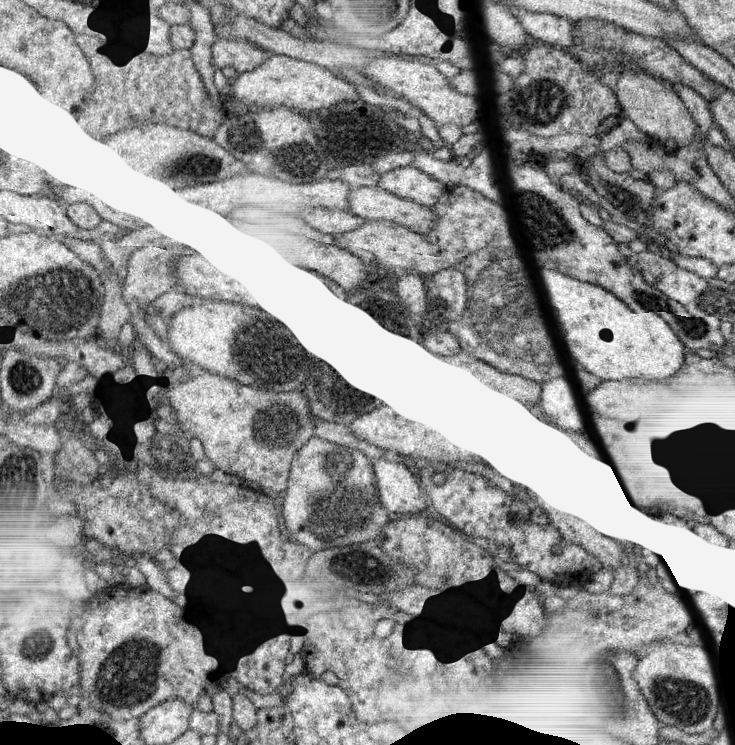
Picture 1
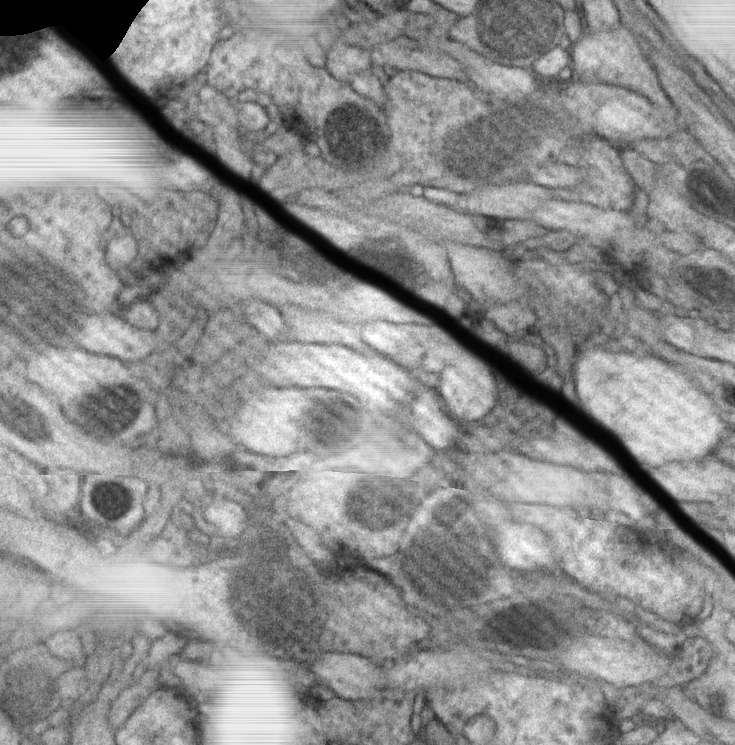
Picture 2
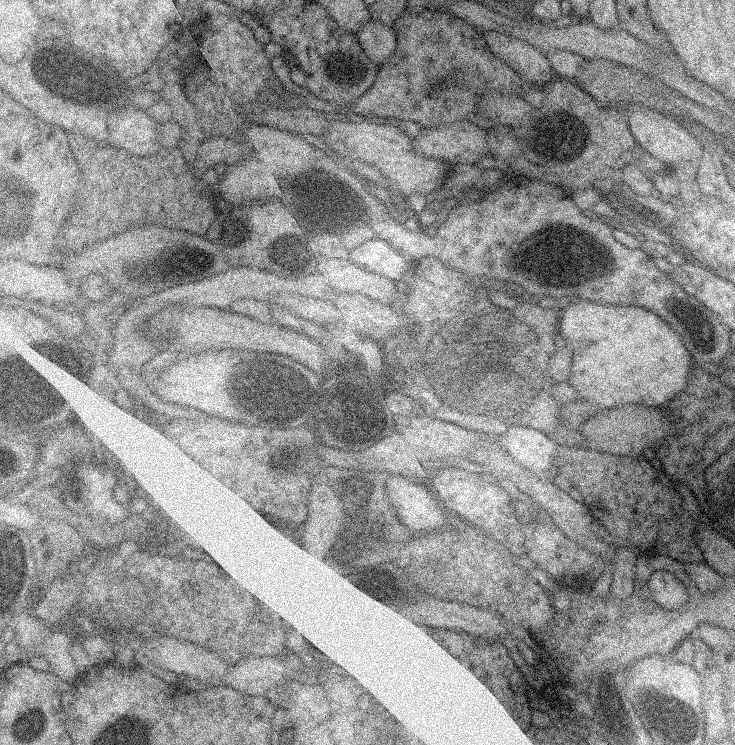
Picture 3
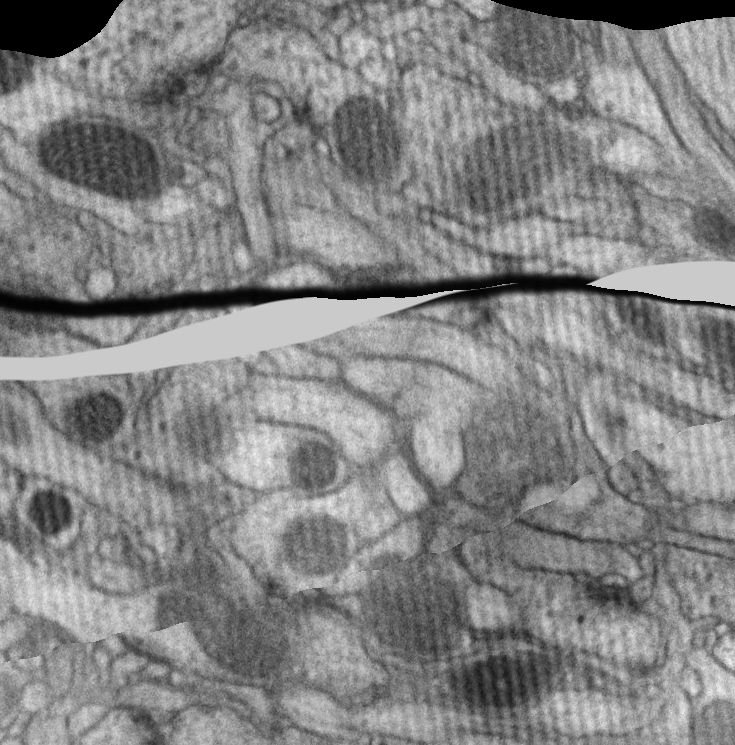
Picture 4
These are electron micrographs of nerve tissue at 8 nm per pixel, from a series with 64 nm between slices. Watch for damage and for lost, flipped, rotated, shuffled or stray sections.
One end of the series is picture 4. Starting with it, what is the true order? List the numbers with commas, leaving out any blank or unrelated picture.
4, 2, 1, 3

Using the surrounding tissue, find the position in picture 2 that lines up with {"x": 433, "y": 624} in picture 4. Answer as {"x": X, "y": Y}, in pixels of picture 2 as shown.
{"x": 474, "y": 568}

